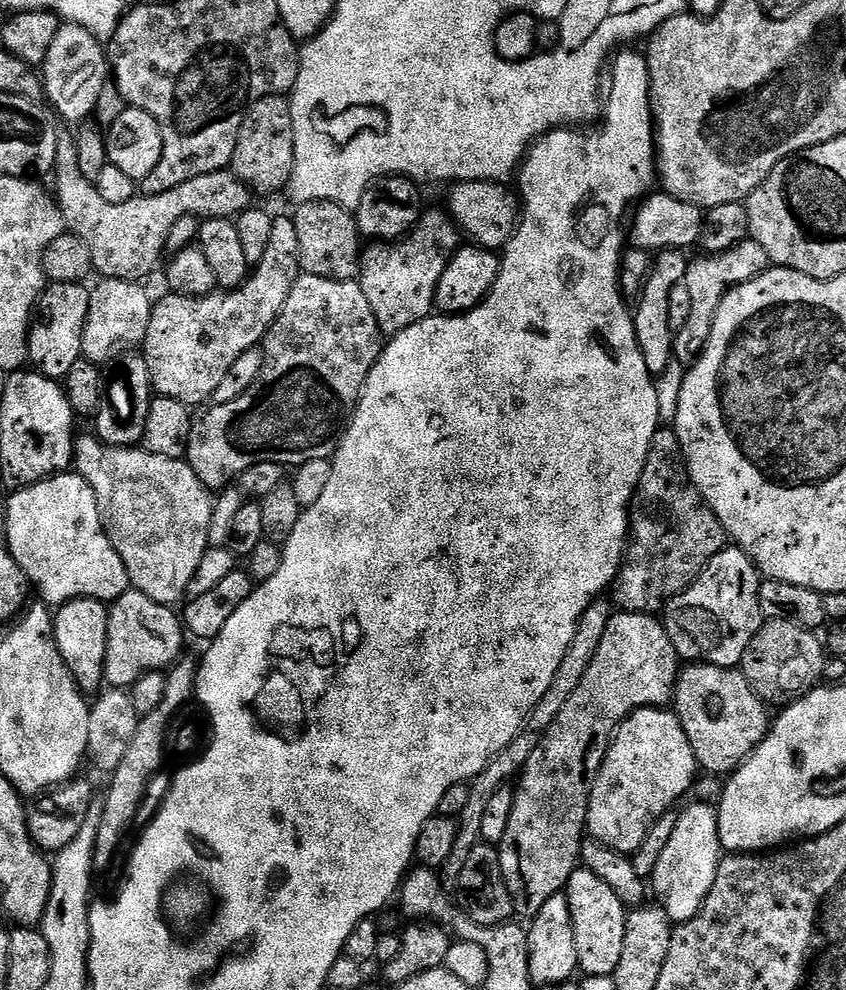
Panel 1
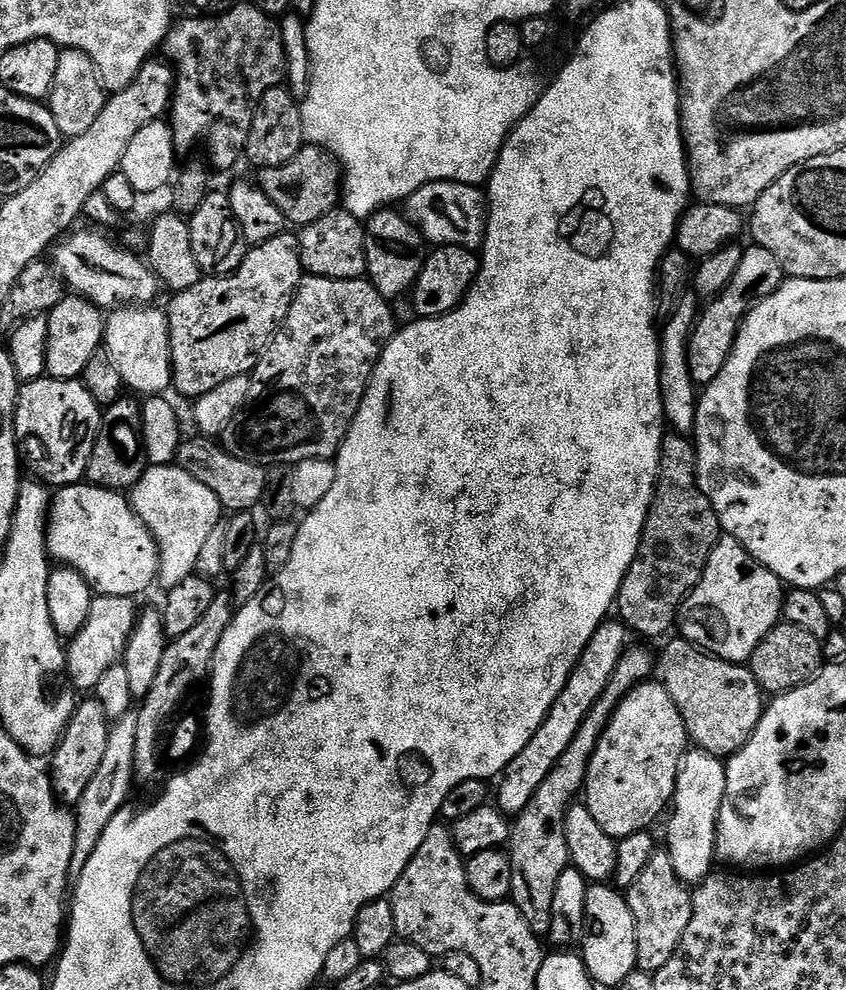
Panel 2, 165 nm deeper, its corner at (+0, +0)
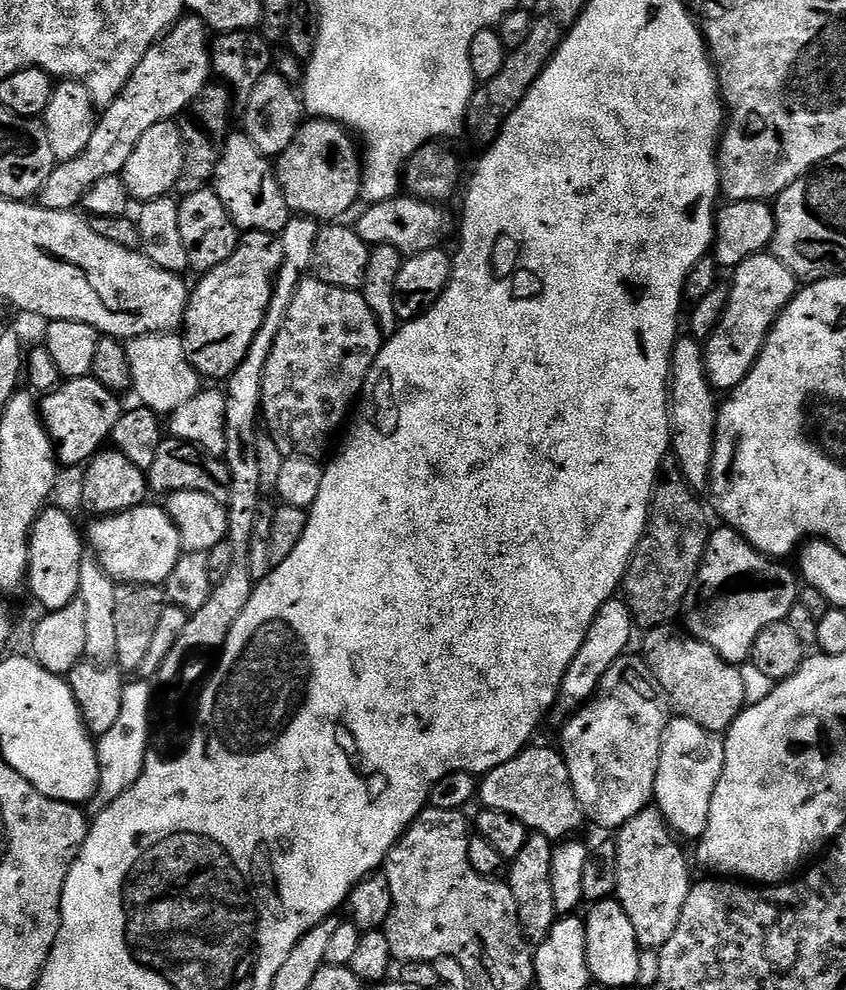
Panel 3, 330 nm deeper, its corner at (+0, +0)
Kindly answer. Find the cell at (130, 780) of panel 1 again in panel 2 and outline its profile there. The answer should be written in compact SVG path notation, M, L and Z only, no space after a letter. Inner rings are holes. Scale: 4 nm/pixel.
M216 595L214 602L210 602L210 610L206 610L206 614L202 614L201 620L192 629L186 630L186 634L175 637L162 654L162 664L158 666L158 674L154 677L154 686L150 686L150 694L146 694L144 699L139 701L136 712L138 735L134 737L134 770L132 774L137 781L150 779L155 774L156 768L158 772L161 767L158 758L160 732L169 717L185 703L184 695L191 690L192 683L202 679L203 676L205 679L209 675L216 647L218 642L222 642L222 634L226 634L233 615L233 601L227 595Z

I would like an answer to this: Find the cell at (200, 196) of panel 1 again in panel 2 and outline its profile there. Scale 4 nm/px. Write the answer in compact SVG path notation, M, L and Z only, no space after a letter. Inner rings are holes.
M305 146L300 149L290 162L273 168L262 168L258 172L260 189L282 210L285 221L289 225L303 226L310 222L318 222L327 212L332 212L342 200L342 169L340 164L325 152L315 146Z

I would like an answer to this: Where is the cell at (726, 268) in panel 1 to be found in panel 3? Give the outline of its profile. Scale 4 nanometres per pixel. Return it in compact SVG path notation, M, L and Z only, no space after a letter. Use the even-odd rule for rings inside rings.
M771 254L746 258L746 262L739 264L731 276L726 310L722 314L714 334L708 337L704 344L704 361L706 362L708 381L712 383L713 389L720 394L735 392L738 385L746 378L746 374L750 374L762 346L769 343L768 335L772 327L775 326L776 319L782 314L782 310L786 310L786 306L796 297L798 291L798 281L794 273L778 257Z

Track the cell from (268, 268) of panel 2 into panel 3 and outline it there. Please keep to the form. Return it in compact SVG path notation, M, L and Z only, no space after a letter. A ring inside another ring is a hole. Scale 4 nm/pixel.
M244 232L239 237L234 254L214 270L203 273L191 289L188 309L182 325L186 358L201 377L227 381L238 362L246 358L258 326L266 318L272 287L282 266L282 242L271 232Z

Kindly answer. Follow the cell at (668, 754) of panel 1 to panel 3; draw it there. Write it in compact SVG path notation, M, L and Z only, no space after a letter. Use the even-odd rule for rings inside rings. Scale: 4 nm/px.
M632 655L614 662L595 698L565 719L568 721L558 743L585 817L600 828L613 830L623 828L630 818L653 803L662 738L670 723L668 697L647 663Z

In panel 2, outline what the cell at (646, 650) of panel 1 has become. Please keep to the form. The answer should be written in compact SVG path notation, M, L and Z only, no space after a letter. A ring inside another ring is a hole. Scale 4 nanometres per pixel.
M632 646L624 651L622 658L618 662L618 666L614 670L614 674L610 678L610 682L606 686L606 690L602 694L602 698L598 698L598 702L586 714L586 718L582 722L582 726L578 730L574 742L570 742L570 746L566 746L566 754L562 754L562 758L558 758L558 762L554 766L552 773L545 778L542 786L538 786L538 790L534 794L534 798L530 798L526 810L522 810L519 816L515 817L514 823L511 825L512 895L510 900L511 903L518 906L518 910L526 918L528 925L541 938L547 937L552 925L554 890L558 886L558 878L570 864L568 843L566 842L566 834L564 833L564 813L568 811L568 805L581 795L584 787L584 779L588 773L588 762L598 746L600 735L604 733L604 728L612 720L612 713L616 711L620 701L627 696L631 688L636 688L637 685L653 679L652 668L654 672L654 656L651 656L646 649Z

